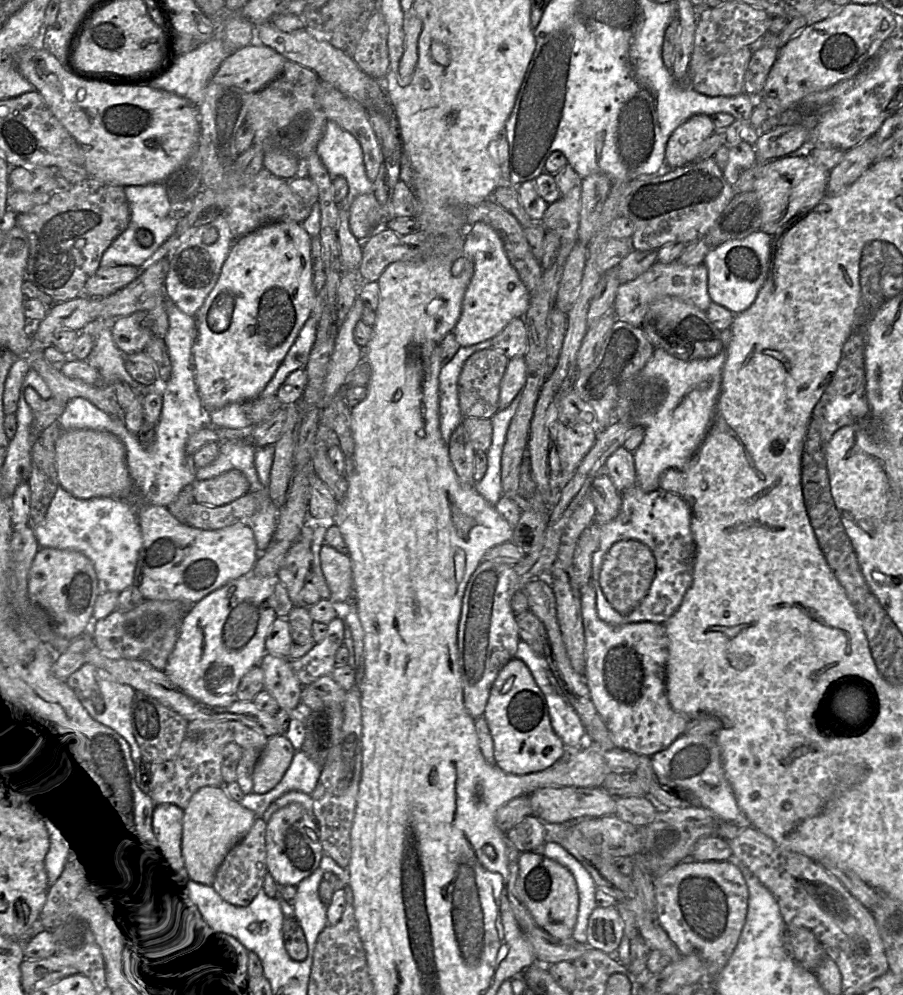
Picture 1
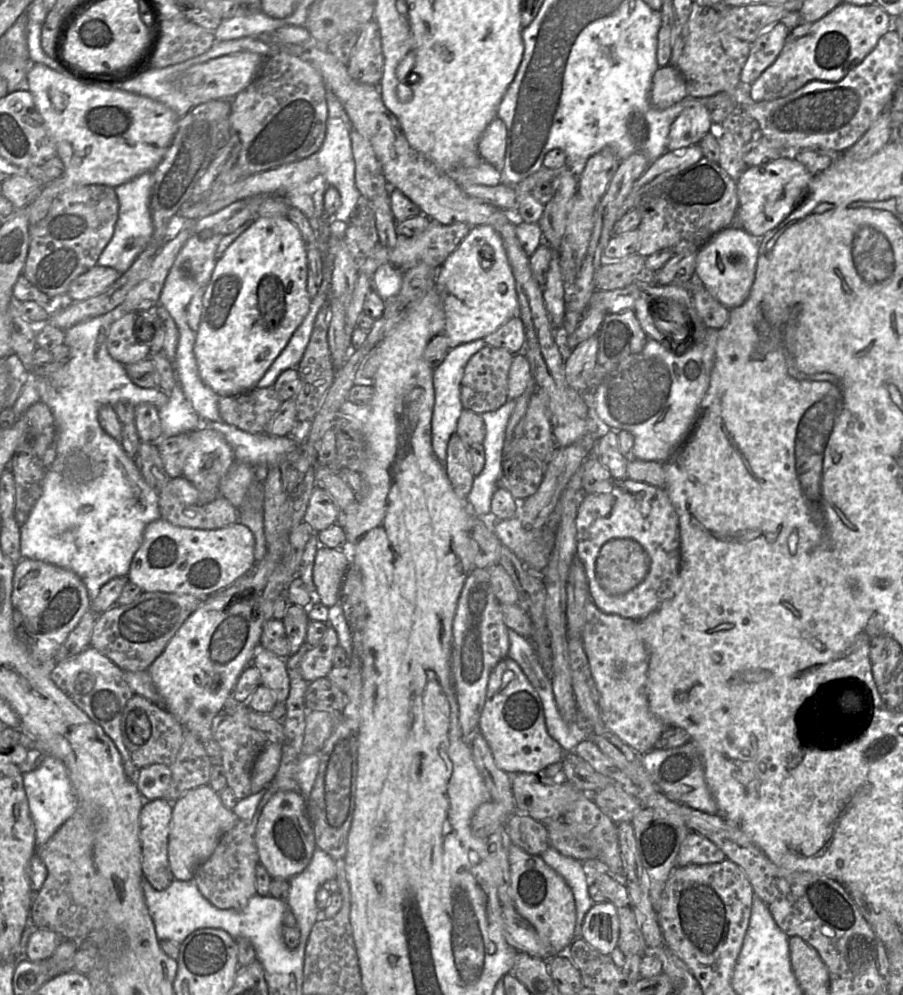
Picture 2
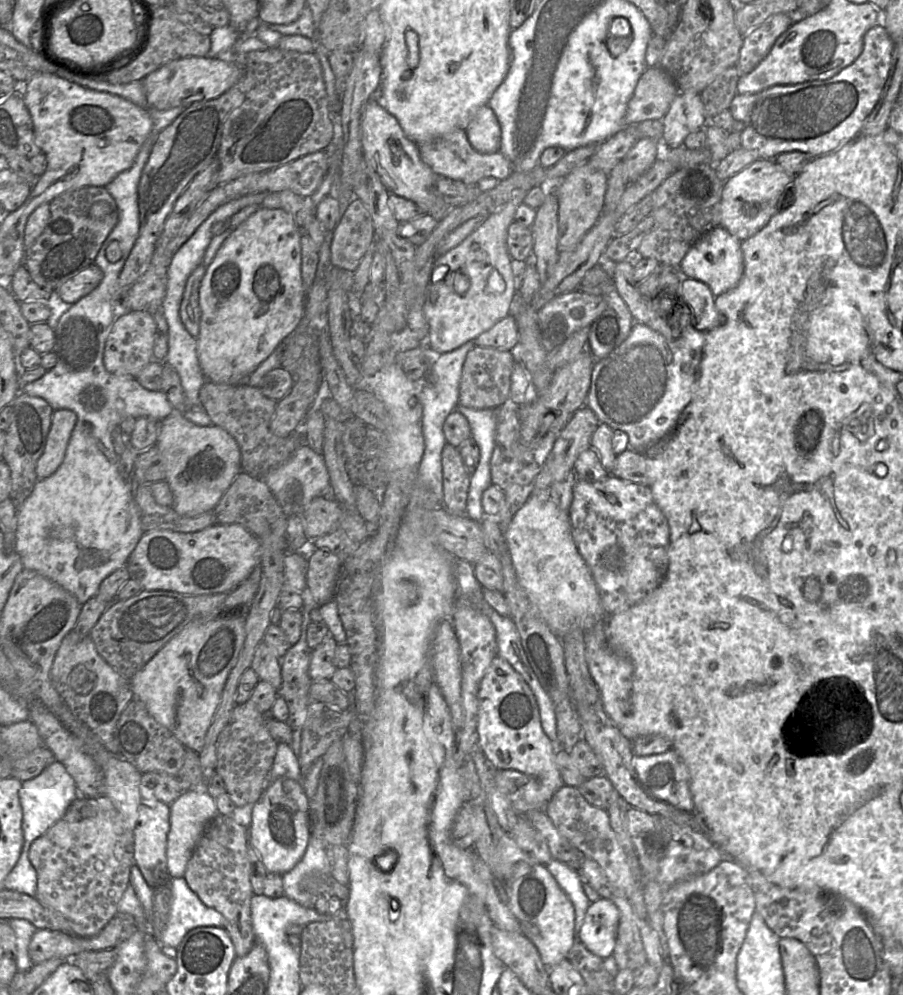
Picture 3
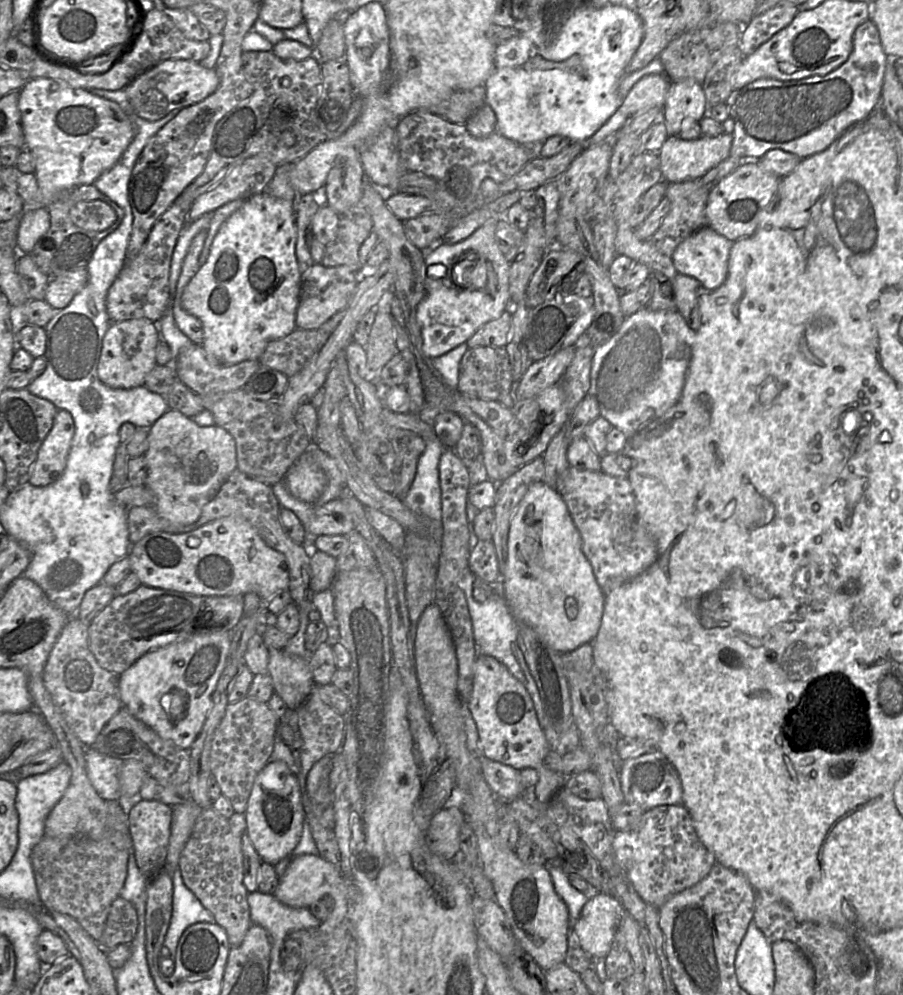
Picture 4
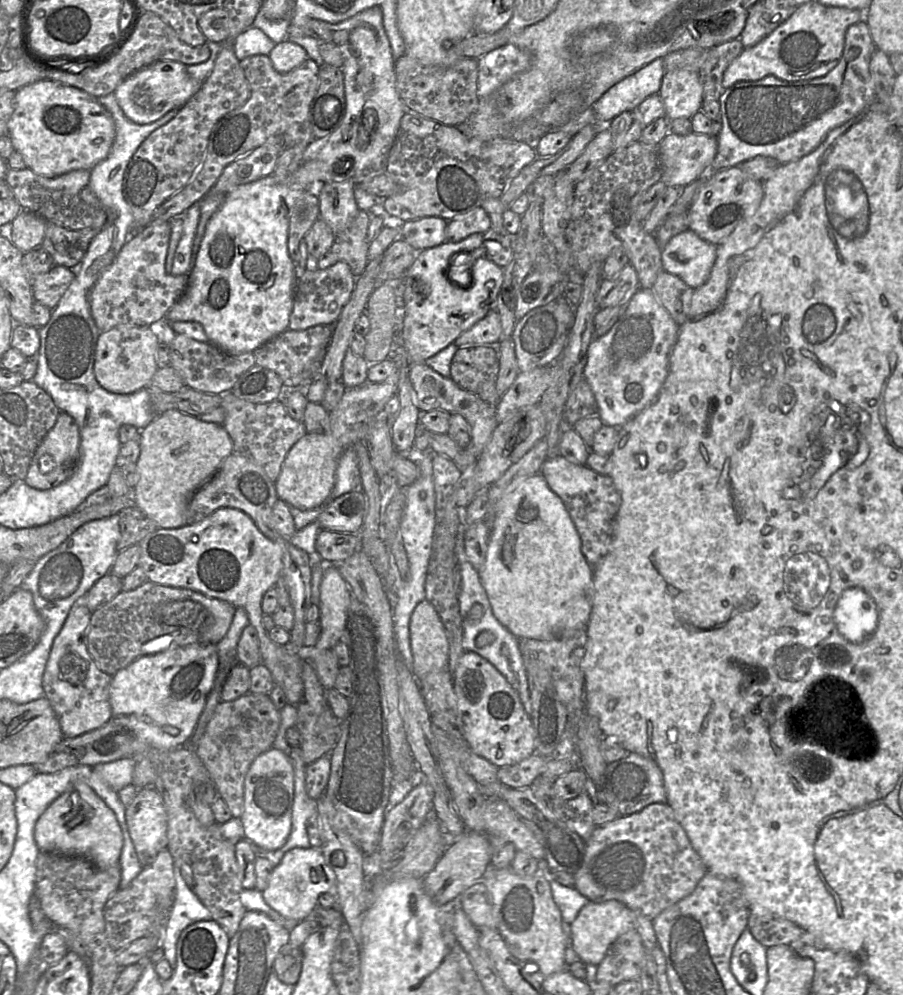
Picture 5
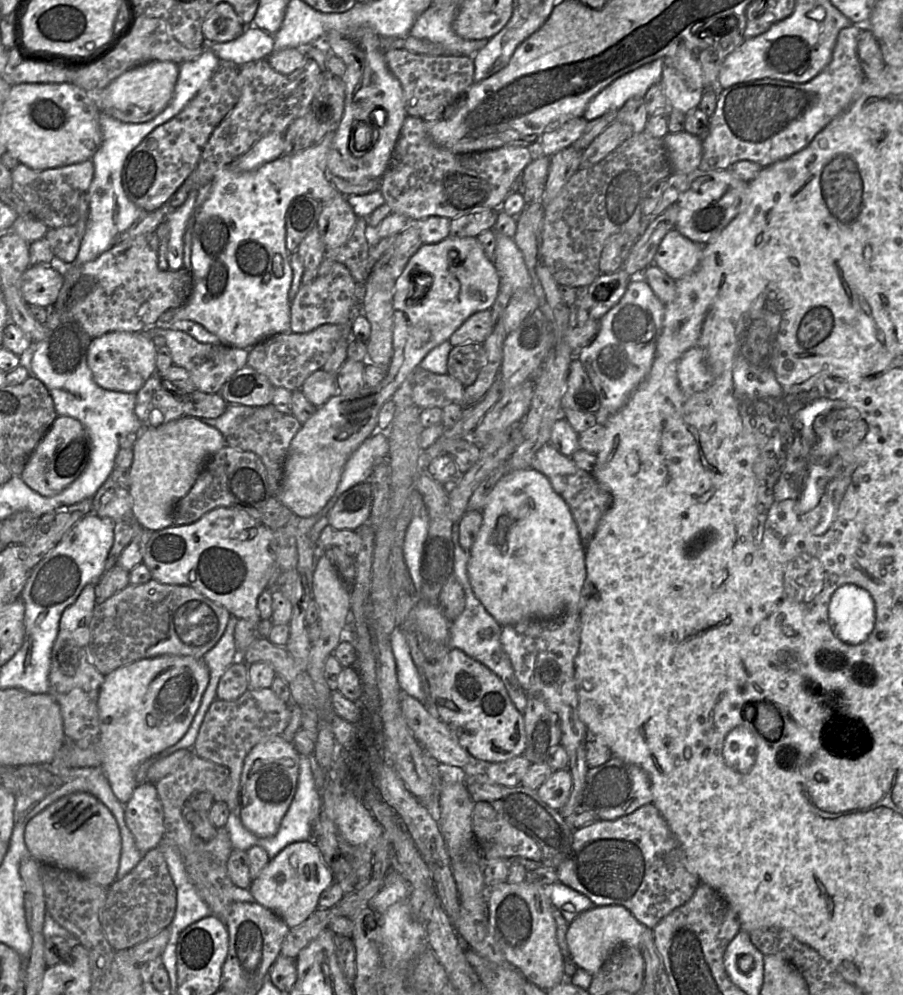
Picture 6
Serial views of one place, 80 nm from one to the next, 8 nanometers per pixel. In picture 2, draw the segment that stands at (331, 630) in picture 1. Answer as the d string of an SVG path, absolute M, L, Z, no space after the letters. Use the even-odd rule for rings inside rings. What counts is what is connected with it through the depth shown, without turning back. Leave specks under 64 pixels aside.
M327 624L319 643L310 647L300 662L300 671L304 680L310 683L318 678L327 677L334 666L333 654L337 645L337 633Z

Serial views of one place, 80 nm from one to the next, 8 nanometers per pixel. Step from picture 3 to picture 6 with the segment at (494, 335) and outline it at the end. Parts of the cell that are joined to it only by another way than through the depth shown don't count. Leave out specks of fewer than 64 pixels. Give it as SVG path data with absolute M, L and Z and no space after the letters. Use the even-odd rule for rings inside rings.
M490 308L473 313L453 332L448 341L453 346L468 342L483 343L492 333L494 325Z

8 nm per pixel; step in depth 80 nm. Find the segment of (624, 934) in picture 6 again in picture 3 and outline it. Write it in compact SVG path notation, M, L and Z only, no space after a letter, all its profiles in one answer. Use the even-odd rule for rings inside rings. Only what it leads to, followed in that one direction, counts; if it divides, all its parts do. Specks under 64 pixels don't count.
M608 899L591 902L577 937L593 954L605 959L612 955L619 924L619 910Z

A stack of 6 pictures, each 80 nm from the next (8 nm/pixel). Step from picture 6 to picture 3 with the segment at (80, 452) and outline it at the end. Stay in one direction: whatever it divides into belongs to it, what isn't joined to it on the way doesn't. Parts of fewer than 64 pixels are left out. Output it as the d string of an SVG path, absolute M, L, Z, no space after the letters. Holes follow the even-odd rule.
M68 409L53 412L44 451L36 464L38 480L51 476L62 464L76 423L76 415Z

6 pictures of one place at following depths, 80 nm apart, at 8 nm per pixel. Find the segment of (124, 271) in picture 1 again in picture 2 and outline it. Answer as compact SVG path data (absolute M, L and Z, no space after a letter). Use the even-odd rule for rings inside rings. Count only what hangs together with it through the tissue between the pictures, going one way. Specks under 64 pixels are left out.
M96 265L72 281L67 296L72 301L91 298L102 293L121 275L113 268Z

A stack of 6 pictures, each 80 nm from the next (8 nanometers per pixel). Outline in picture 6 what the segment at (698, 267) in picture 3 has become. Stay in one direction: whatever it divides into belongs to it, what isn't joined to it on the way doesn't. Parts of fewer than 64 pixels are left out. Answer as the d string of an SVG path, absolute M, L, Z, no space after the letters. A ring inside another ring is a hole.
M674 229L662 239L653 264L674 280L679 280L696 269L702 254L702 245L691 241Z

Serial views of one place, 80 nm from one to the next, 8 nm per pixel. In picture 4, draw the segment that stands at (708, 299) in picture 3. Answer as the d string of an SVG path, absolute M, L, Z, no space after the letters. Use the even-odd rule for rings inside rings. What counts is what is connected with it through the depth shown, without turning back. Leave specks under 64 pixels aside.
M677 274L672 281L676 311L695 332L701 326L699 297L704 292L700 282L693 277Z

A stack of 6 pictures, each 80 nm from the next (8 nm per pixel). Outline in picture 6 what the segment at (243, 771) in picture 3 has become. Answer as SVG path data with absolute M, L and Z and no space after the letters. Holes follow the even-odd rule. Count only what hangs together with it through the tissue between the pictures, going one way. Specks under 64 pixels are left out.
M248 689L234 701L215 700L210 705L193 751L198 757L229 770L231 781L226 805L230 812L238 813L240 780L246 756L257 744L280 736L287 727L289 718L289 704L281 701L271 689Z

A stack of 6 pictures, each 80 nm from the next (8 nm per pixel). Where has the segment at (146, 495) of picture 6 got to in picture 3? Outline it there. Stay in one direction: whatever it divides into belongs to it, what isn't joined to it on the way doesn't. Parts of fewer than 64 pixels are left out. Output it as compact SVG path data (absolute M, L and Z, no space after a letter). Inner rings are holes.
M174 411L159 422L155 443L163 460L165 479L173 495L171 507L181 516L195 517L213 510L241 470L237 441L223 428L199 426Z

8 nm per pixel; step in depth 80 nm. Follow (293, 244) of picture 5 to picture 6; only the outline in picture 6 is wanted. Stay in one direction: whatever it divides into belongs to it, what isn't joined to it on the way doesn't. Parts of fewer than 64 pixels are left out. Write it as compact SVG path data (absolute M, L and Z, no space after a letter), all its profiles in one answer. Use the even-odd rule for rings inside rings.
M300 195L289 204L285 213L286 248L293 253L306 235L315 227L321 211L316 199Z

